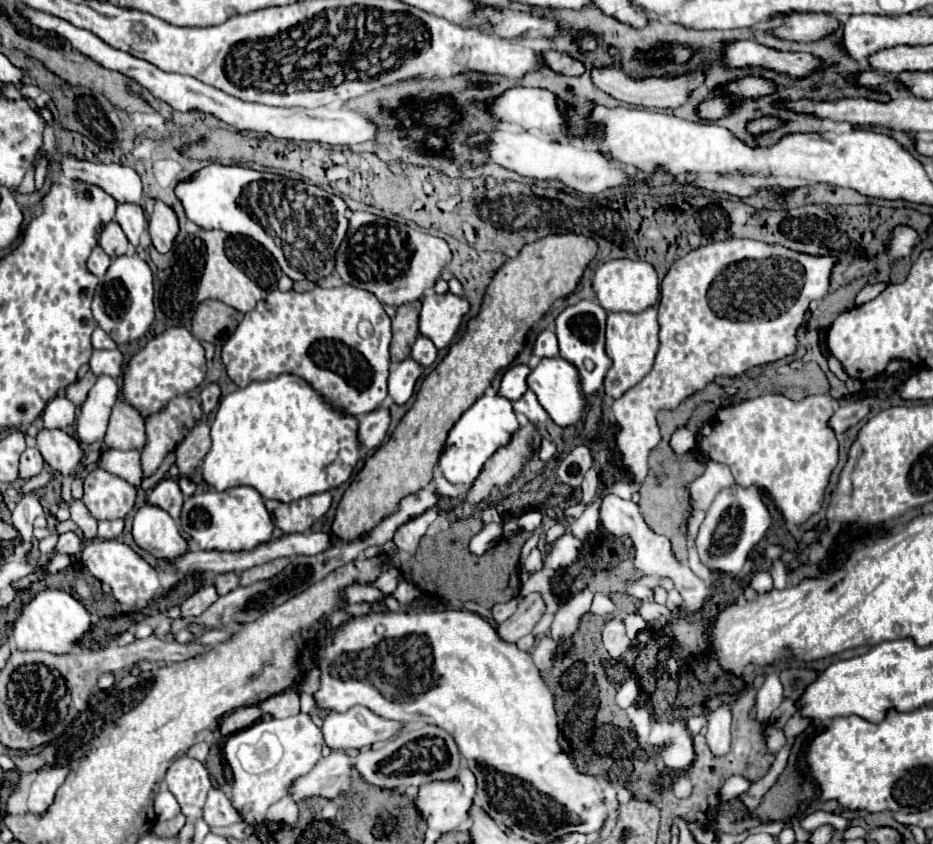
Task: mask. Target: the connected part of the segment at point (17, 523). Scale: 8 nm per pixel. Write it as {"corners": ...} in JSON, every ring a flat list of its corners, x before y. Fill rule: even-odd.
{"corners":[[37,491,33,493,27,493,15,507,13,511,13,527,19,531,21,539,27,541,31,539,31,531,33,531,33,521,39,517,39,515,45,515,45,509,41,505,41,497]]}

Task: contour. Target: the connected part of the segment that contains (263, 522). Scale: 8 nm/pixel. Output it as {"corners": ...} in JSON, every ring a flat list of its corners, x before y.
{"corners":[[231,487,225,491,195,493,185,499,179,525,195,539,199,549,217,551,253,551,271,541,273,519,261,493,253,487]]}

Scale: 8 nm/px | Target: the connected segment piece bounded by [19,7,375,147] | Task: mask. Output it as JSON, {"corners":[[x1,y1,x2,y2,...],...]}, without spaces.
{"corners":[[19,9,23,17,27,17,33,25,45,29,45,31,57,31,59,35,63,35,77,51,81,51,83,55,91,57,93,61,97,61,99,65,119,71,131,79,135,79,139,85,143,85,145,89,149,89,155,97,159,97,161,101,169,103,173,109,177,111,189,111,189,109,199,109,203,113,211,113,217,119,233,125,239,131,257,131,257,133,269,133,277,139,291,139,291,141,317,141,317,143,327,143,327,145,335,145,335,147,351,147,355,143,363,143,367,139,373,137,375,133,375,125,365,119,359,111,351,111,351,109,343,109,343,107,315,107,315,109,303,109,303,107,271,107,271,105,261,105,261,103,249,103,249,101,241,101,237,97,231,97,211,85,205,85,201,81,197,81,195,77,187,77,181,73,165,73,161,69,157,69,153,63,143,61,139,57,133,57,131,53,119,51,111,45,107,45,105,41,101,41,97,35,93,35,91,31,79,29,63,19,57,19,53,15,35,11,35,9]]}

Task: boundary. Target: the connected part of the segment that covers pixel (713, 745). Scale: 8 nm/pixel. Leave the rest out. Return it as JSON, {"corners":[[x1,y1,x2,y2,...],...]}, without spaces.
{"corners":[[723,703,707,713,707,745,713,755,725,755,731,743,731,703]]}

